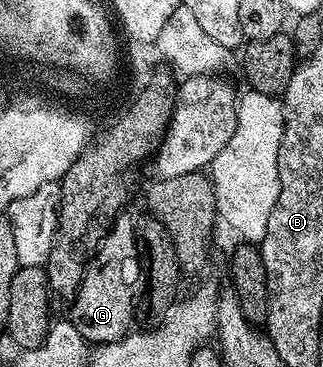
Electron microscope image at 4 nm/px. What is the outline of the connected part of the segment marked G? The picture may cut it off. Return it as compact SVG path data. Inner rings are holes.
M121 215L112 230L100 240L84 270L78 295L70 310L72 326L84 340L97 346L120 341L133 328L132 304L136 301L136 284L142 281L142 262L136 246L136 222Z

